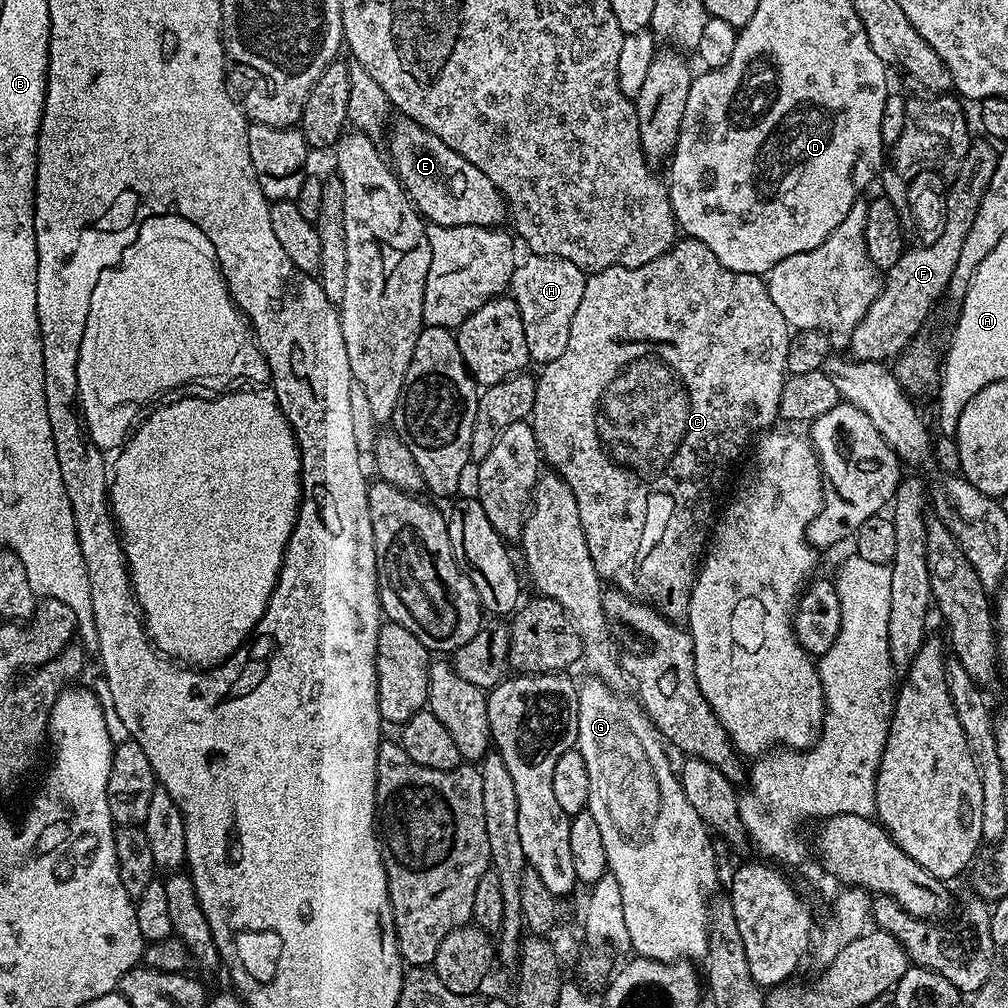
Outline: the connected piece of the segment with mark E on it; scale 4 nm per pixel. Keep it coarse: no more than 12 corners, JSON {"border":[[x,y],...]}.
{"border":[[407,118],[387,152],[428,224],[495,228],[508,205],[478,166]]}

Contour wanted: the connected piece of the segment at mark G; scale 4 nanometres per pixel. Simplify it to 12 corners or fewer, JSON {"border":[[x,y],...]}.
{"border":[[578,688],[587,811],[631,951],[708,953],[716,848],[669,749]]}

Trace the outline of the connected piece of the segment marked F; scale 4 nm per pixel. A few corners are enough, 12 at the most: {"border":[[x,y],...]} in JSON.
{"border":[[973,139],[946,188],[944,233],[909,247],[850,333],[855,359],[895,361],[948,291],[990,186]]}

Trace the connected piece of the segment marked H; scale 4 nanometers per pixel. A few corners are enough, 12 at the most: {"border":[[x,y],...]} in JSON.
{"border":[[532,254],[512,275],[529,361],[559,358],[586,273]]}

